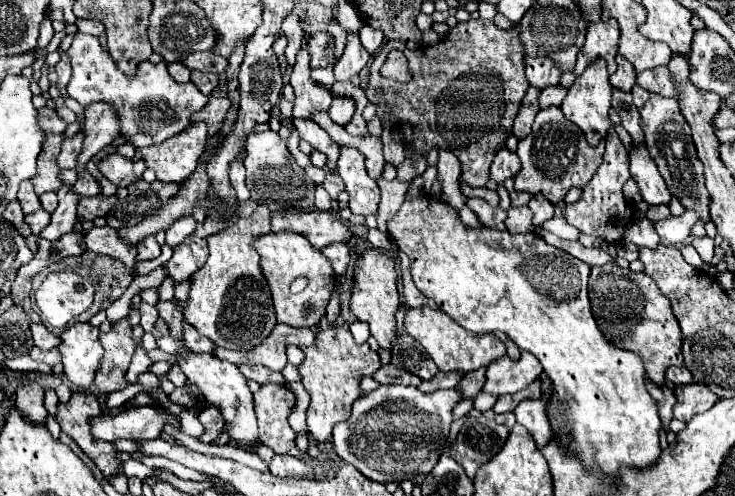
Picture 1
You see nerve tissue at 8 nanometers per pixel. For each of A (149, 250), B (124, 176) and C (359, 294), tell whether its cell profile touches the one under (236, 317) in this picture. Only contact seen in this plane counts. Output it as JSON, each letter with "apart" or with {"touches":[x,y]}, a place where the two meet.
{"A":"apart","B":"apart","C":"apart"}

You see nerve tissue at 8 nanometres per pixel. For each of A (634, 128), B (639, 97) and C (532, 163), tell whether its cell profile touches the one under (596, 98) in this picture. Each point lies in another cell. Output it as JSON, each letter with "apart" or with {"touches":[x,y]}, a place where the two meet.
{"A":{"touches":[611,98]},"B":"apart","C":{"touches":[579,129]}}

